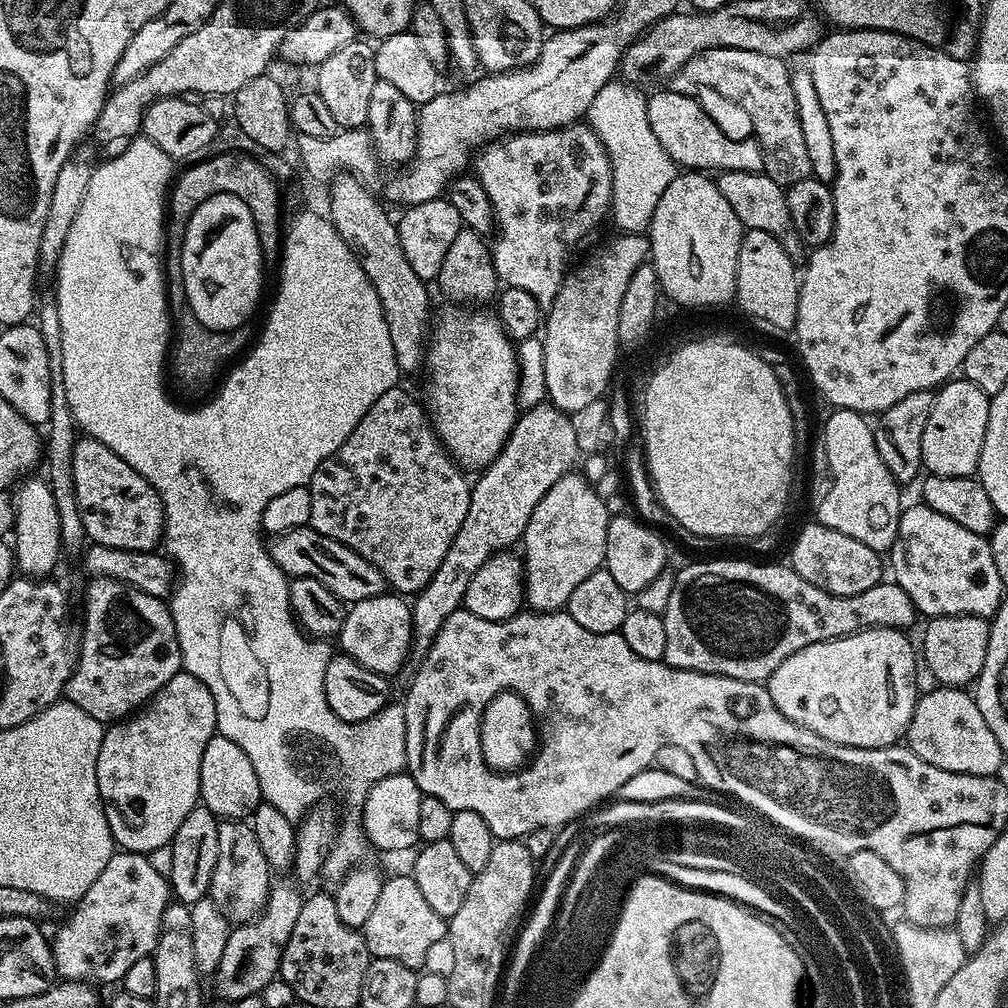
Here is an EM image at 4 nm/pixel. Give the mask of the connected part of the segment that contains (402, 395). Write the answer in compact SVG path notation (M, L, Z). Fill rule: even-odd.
M403 386L386 390L370 410L354 426L354 434L314 470L307 485L310 498L310 526L318 534L326 534L342 546L350 546L354 554L362 554L370 566L378 566L387 587L400 594L422 591L434 578L450 542L458 534L458 526L466 522L466 510L470 510L470 480L459 464L449 456L444 445L436 438L426 408Z

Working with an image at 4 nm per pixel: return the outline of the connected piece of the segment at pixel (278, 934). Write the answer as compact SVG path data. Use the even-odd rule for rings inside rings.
M277 879L268 892L268 901L263 912L248 924L237 924L229 931L226 950L222 950L222 962L214 973L216 992L222 999L235 1002L250 995L261 994L271 980L277 979L282 950L290 938L290 930L294 930L294 922L298 922L301 903L302 895L300 896L299 886L291 884L288 880Z

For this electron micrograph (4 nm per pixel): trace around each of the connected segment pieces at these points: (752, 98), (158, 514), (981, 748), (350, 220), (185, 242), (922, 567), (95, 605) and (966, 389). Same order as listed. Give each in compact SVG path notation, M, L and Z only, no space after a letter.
M711 48L690 58L672 76L671 91L696 96L699 88L709 88L724 100L733 100L748 115L757 132L758 143L764 151L765 173L787 188L811 175L810 158L803 142L802 125L798 123L798 106L794 102L794 86L790 86L792 73L785 57L758 54L758 50L737 48Z
M89 435L77 439L72 450L72 473L84 535L91 543L150 552L163 541L164 507L154 486L102 442Z
M936 686L933 689L917 699L908 723L907 747L918 754L922 762L954 774L996 776L1006 753L998 746L998 738L990 734L990 726L986 726L986 718L982 718L982 710L978 710L975 695L964 688Z
M340 174L331 181L332 193L328 196L328 208L333 226L338 230L342 242L358 258L370 286L378 294L378 302L382 302L382 314L386 314L386 326L390 326L390 342L394 345L394 358L398 362L401 373L408 374L416 367L423 365L426 360L426 341L430 336L430 319L428 320L428 288L429 285L414 269L406 258L406 250L402 250L402 238L395 219L388 217L388 212L372 197L372 192L367 188L363 179L352 174Z
M215 194L194 210L183 230L180 242L180 274L184 277L184 289L190 310L202 326L215 332L234 331L249 323L252 311L260 300L264 288L264 255L250 209L240 198Z
M916 502L913 508L905 507L901 511L898 534L890 549L891 556L891 579L898 586L902 586L906 594L910 594L910 602L914 602L917 613L924 618L933 616L991 618L996 615L996 608L1006 592L1006 586L998 578L998 570L994 566L994 554L990 554L988 536L979 536L974 534L974 530L966 530L966 526L958 526L958 522L946 518L946 514L938 514L938 510L930 510L922 502Z
M105 576L95 577L91 583L92 585L88 588L88 597L84 600L84 628L82 624L80 659L76 661L76 669L72 671L72 676L68 679L68 685L64 687L64 696L70 702L74 702L74 706L79 706L90 718L98 718L101 722L119 722L133 715L137 709L147 704L148 701L155 696L156 691L162 686L166 686L166 682L170 682L170 678L174 678L174 674L178 674L182 670L180 647L176 641L172 609L161 597L151 596L142 590L132 588L128 584L123 584L117 580L111 580Z
M953 378L943 385L935 393L936 401L934 402L934 410L930 410L930 419L926 421L926 430L922 430L922 465L933 476L976 476L976 467L978 466L978 458L982 454L982 442L986 438L986 422L990 418L990 406L988 405L990 397L982 390L978 390L978 386L974 386L974 382L963 378Z

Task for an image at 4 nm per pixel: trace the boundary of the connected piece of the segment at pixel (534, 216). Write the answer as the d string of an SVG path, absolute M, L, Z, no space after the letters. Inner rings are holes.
M577 122L568 124L565 128L555 128L549 132L511 133L479 149L474 156L474 168L475 164L474 175L476 179L482 182L482 190L486 190L486 198L490 198L490 206L496 215L495 231L497 233L500 232L500 237L496 241L493 239L490 244L492 261L494 262L494 270L497 277L509 288L527 290L529 294L534 294L534 298L538 298L538 302L542 306L550 305L563 286L564 279L570 271L568 259L571 258L576 244L582 243L603 220L607 221L609 219L612 207L612 167L610 166L610 158L606 154L606 146L602 146L598 134L594 134L594 130L588 127L587 123Z

